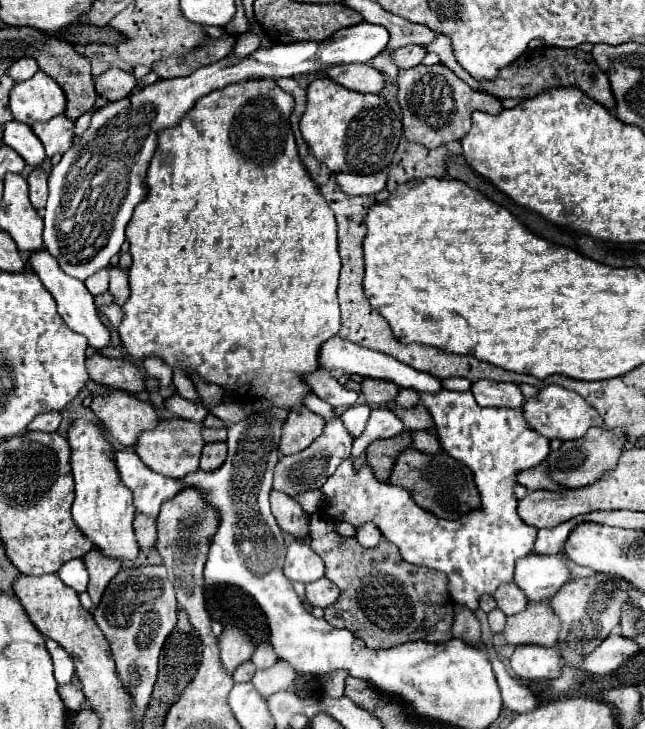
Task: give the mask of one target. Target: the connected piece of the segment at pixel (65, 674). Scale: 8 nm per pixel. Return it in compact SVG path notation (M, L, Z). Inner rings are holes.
M46 638L46 646L48 646L48 652L54 660L54 678L56 678L56 682L58 684L68 684L74 676L72 658L66 654L66 650L58 642L54 642L50 638Z

